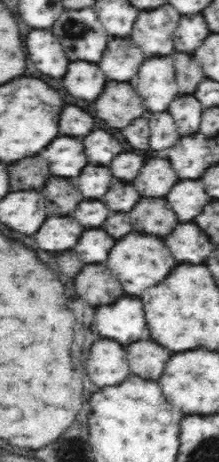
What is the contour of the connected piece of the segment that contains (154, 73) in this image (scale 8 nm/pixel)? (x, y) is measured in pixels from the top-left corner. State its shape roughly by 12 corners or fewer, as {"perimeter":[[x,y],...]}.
{"perimeter":[[173,57],[147,59],[135,85],[149,111],[179,95]]}

